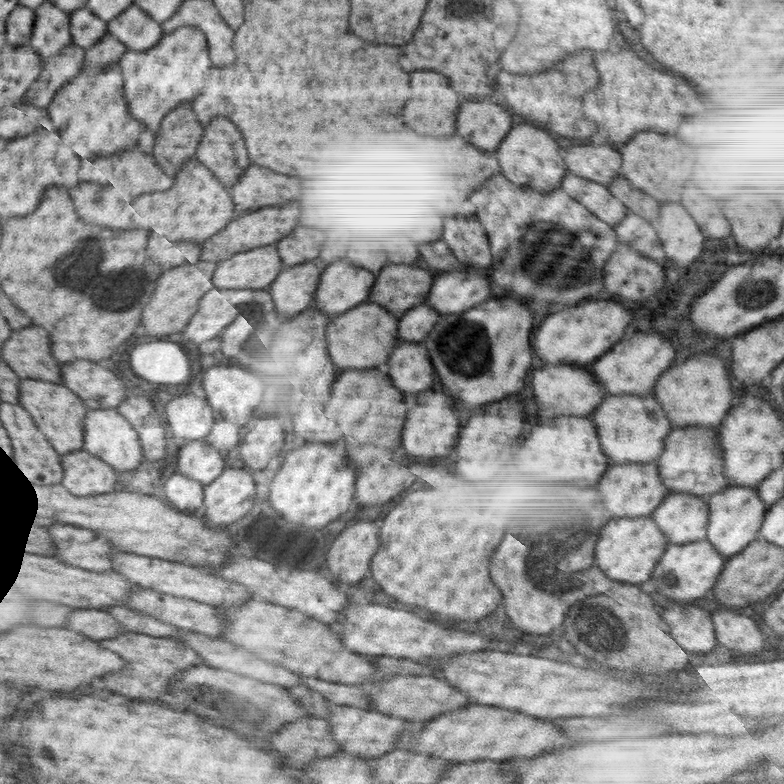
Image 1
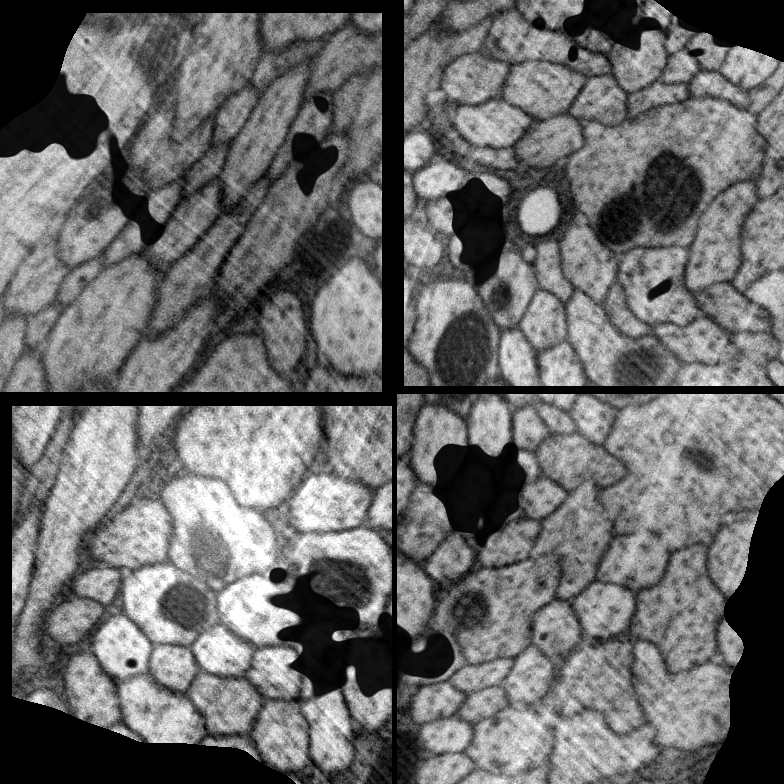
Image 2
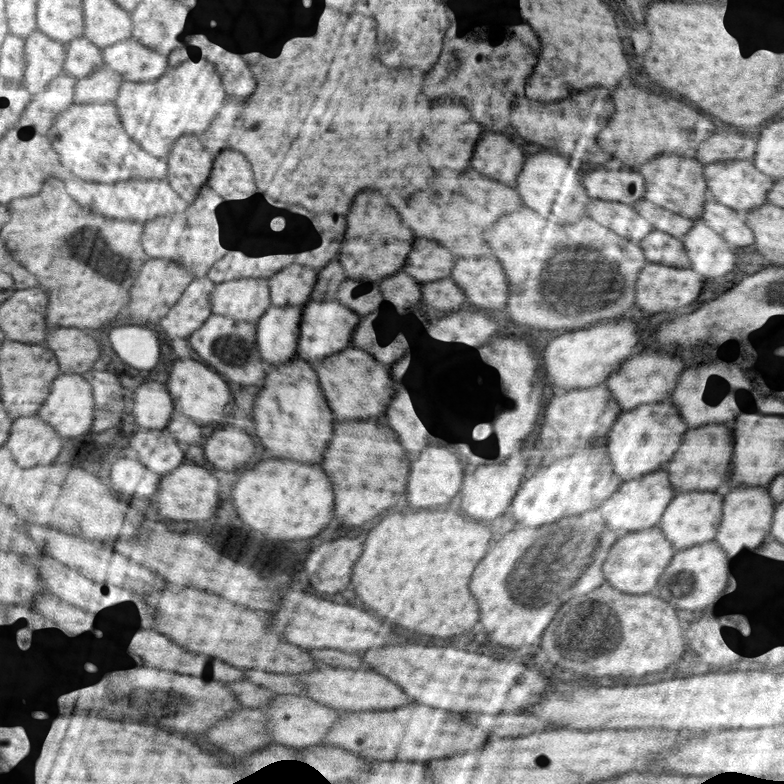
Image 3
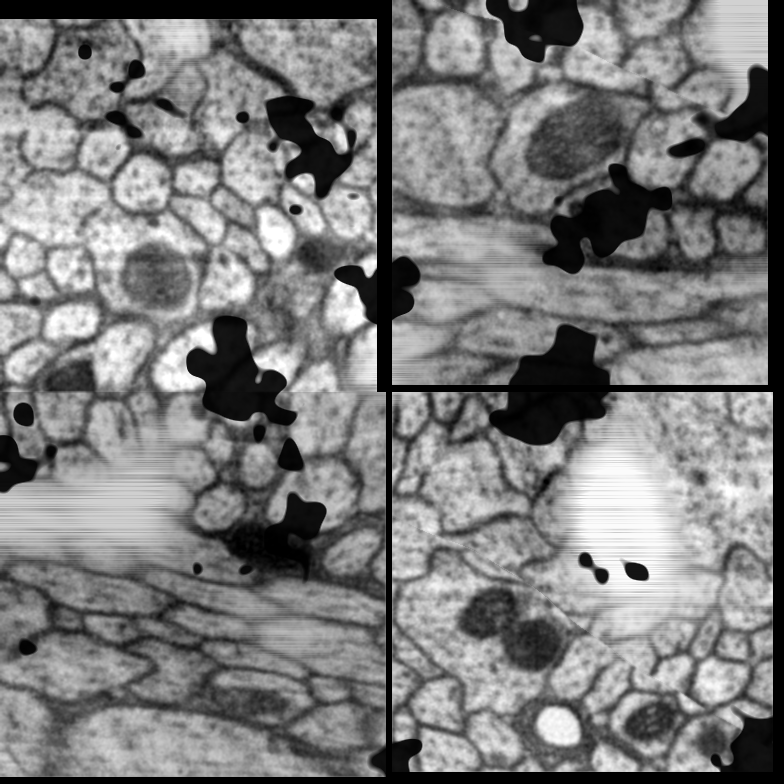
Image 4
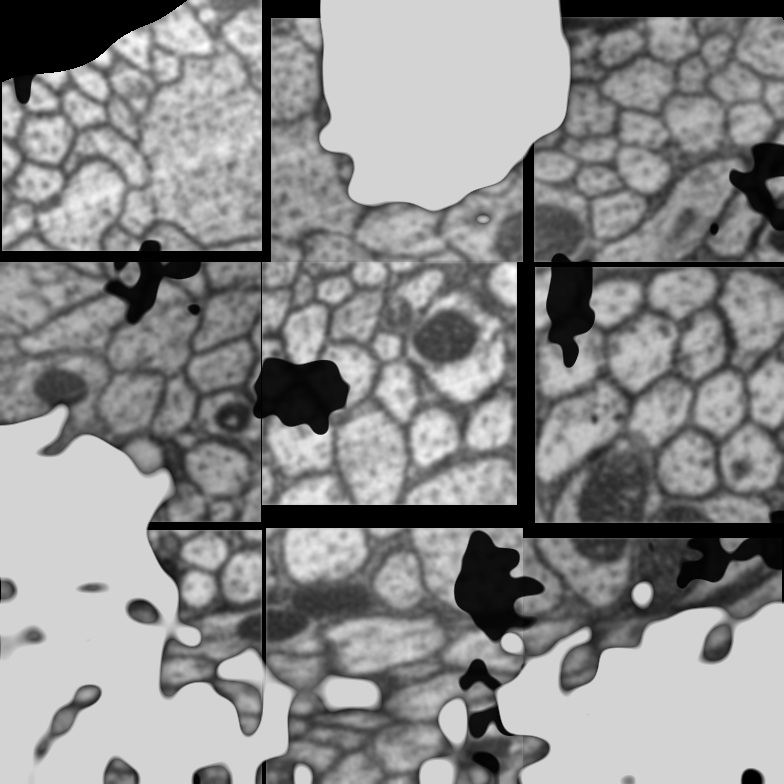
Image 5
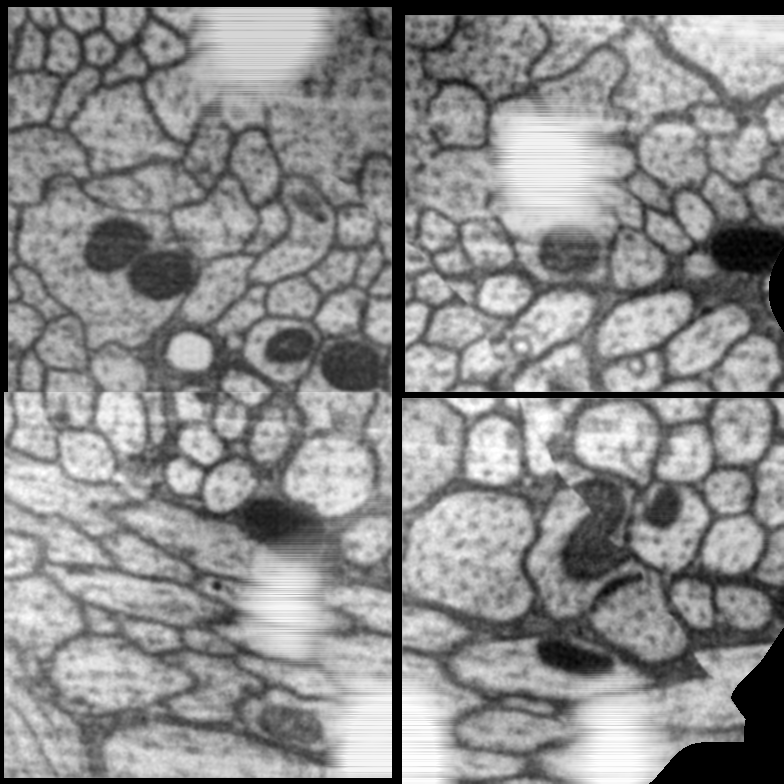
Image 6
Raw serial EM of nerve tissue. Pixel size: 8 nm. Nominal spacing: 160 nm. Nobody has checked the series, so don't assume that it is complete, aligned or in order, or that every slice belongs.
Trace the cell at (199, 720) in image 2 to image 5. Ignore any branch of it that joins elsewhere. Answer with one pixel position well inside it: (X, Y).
(773, 387)

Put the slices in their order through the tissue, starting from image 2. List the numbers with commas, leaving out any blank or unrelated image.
2, 6, 4, 1, 3, 5

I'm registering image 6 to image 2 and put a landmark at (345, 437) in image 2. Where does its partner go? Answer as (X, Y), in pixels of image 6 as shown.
(447, 465)

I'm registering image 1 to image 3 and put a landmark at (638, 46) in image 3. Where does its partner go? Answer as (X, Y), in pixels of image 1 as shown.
(630, 29)

